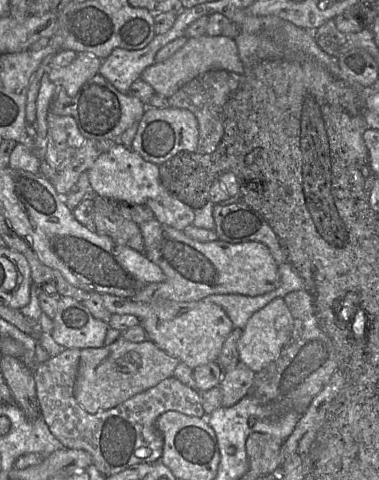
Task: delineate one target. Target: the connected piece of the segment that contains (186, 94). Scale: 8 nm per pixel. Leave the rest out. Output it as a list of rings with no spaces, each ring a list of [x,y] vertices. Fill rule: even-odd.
[[[224,69],[209,70],[182,86],[168,98],[171,107],[184,108],[197,118],[199,127],[196,153],[213,152],[223,136],[223,118],[227,100],[239,86],[242,75]]]

